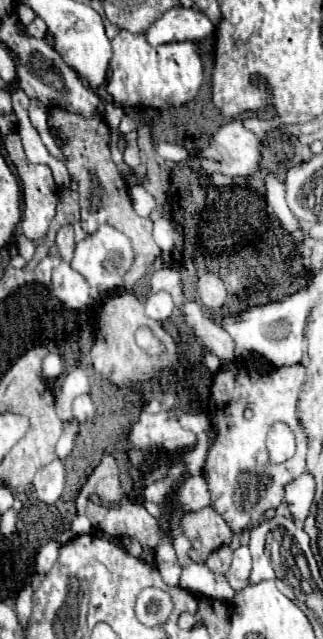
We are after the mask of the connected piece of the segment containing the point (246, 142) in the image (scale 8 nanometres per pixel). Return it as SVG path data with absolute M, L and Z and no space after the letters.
M234 119L230 123L224 123L212 137L212 141L208 143L208 147L202 147L202 151L198 153L198 161L200 167L206 175L212 173L220 173L226 175L230 179L234 179L234 183L244 183L246 177L254 175L256 171L260 171L260 163L262 163L262 151L260 151L260 139L248 131L240 119Z

